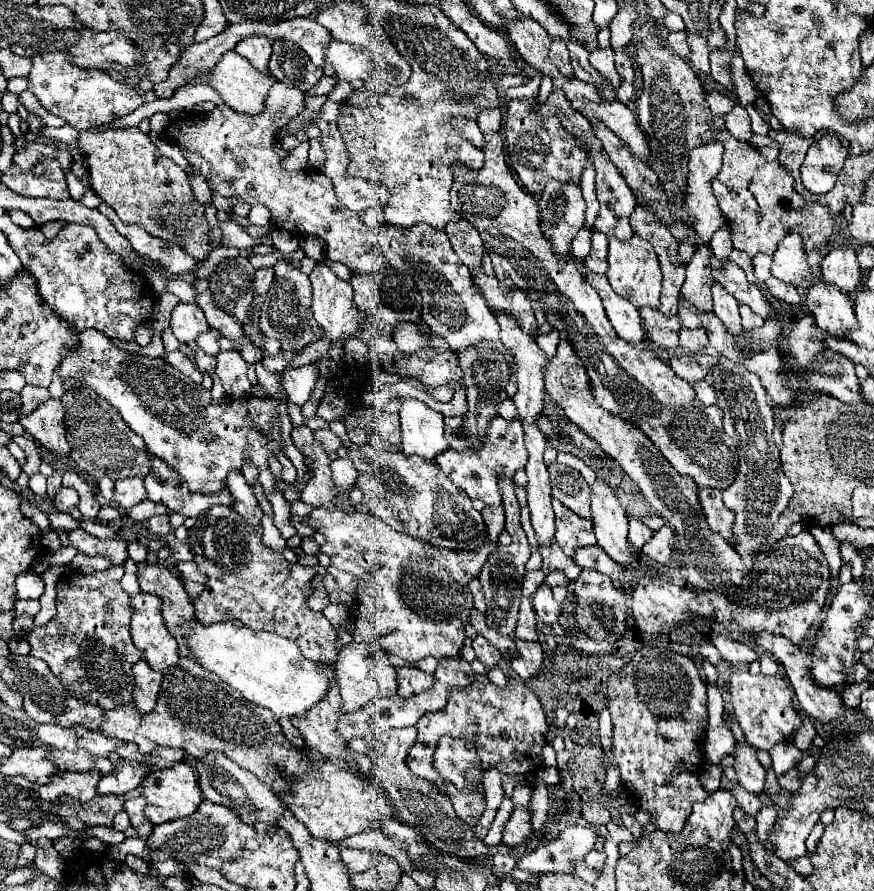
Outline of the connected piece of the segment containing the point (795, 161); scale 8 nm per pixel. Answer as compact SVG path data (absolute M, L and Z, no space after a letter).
M770 131L770 137L780 145L778 161L794 175L794 189L802 195L802 179L800 179L800 165L802 159L812 145L812 139L802 139L800 135L788 131Z

